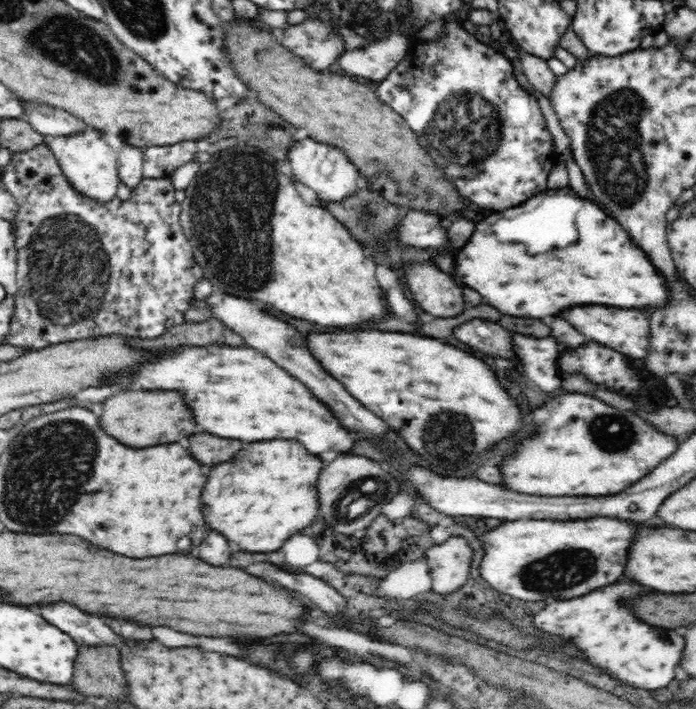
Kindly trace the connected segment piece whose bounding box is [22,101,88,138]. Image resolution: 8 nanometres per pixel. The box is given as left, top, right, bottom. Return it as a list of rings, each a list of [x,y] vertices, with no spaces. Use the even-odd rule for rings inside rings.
[[[22,101],[25,106],[25,120],[31,124],[34,130],[47,138],[56,136],[72,136],[78,132],[84,132],[87,124],[65,112],[62,109],[54,109],[51,106],[42,105],[41,102]]]

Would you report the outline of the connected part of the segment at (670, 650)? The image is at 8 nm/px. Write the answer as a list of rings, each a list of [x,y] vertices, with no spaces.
[[[626,582],[626,584],[614,584],[614,586],[606,586],[602,590],[594,590],[580,598],[552,602],[534,616],[532,624],[534,624],[534,628],[538,628],[546,634],[558,636],[560,640],[574,644],[578,650],[584,652],[584,656],[594,666],[598,666],[602,672],[608,672],[610,676],[618,678],[622,684],[628,684],[634,688],[644,688],[644,690],[656,690],[656,688],[668,686],[668,682],[674,678],[674,670],[676,670],[674,662],[678,662],[678,638],[674,640],[674,638],[670,638],[672,632],[660,632],[660,628],[648,626],[638,618],[630,618],[630,614],[626,614],[626,610],[618,610],[618,606],[614,606],[614,594],[622,594],[622,590],[646,590],[646,588],[634,586],[634,582]]]

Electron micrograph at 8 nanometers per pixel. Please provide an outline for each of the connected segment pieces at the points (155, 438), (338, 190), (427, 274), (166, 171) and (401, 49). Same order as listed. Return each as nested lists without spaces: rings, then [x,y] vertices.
[[[122,392],[108,400],[104,400],[100,426],[106,434],[114,436],[118,442],[132,446],[132,448],[146,448],[158,446],[162,442],[176,442],[184,436],[196,434],[194,422],[186,418],[186,410],[178,406],[178,398],[174,394],[146,394],[146,392]]]
[[[304,138],[300,142],[293,142],[285,155],[291,164],[292,181],[312,188],[323,202],[334,202],[337,205],[358,190],[358,170],[354,170],[355,166],[350,166],[347,156],[341,150],[334,150],[334,146]]]
[[[412,263],[405,278],[416,302],[436,318],[454,318],[464,312],[462,288],[444,272],[430,264]]]
[[[196,141],[177,142],[168,146],[143,148],[143,178],[168,179],[183,164],[192,161],[198,152]]]
[[[392,28],[383,39],[342,53],[337,58],[342,72],[372,81],[382,81],[389,76],[407,53],[411,39]]]

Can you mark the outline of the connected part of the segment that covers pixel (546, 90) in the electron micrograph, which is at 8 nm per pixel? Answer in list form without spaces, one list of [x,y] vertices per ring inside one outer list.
[[[518,50],[517,57],[519,58],[527,81],[540,94],[550,99],[550,96],[552,96],[552,88],[554,88],[554,84],[556,84],[557,76],[554,75],[550,67],[548,67],[548,63],[546,63],[547,60],[522,50]]]

